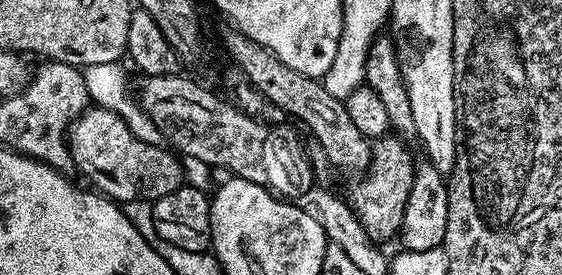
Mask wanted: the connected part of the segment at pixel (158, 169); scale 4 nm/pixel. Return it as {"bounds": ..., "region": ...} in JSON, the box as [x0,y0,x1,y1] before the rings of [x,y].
{"bounds":[66,106,184,204],"region":[[[92,106],[85,109],[69,125],[66,140],[73,167],[77,172],[79,170],[80,173],[84,174],[101,195],[105,195],[115,203],[125,204],[140,199],[155,202],[157,198],[165,197],[166,194],[173,193],[174,190],[182,186],[184,171],[177,155],[163,145],[150,144],[134,138],[133,132],[126,126],[124,120],[108,108]]]}

